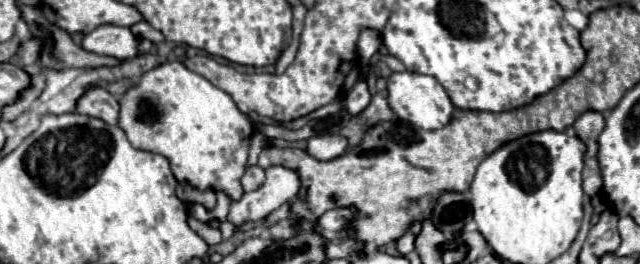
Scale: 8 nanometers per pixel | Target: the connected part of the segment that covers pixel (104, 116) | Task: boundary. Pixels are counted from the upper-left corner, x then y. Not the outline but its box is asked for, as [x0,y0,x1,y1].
[77,88,119,126]

